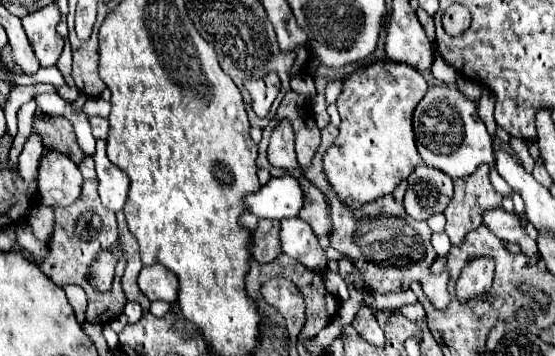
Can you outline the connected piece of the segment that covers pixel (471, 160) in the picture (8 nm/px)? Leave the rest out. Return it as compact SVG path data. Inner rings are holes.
M435 85L429 87L425 97L417 103L413 111L413 131L417 137L417 151L425 165L437 167L451 179L469 177L481 163L490 165L490 181L495 190L503 196L509 195L517 215L525 214L525 205L519 194L515 193L495 169L493 141L485 129L485 123L477 115L477 103L469 101L457 87Z

